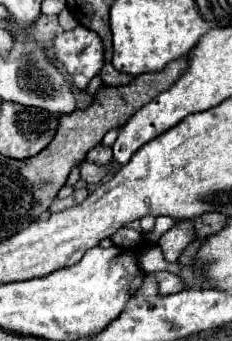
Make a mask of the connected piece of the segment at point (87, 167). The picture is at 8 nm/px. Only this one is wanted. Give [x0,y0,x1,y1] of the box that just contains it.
[80,160,114,184]

